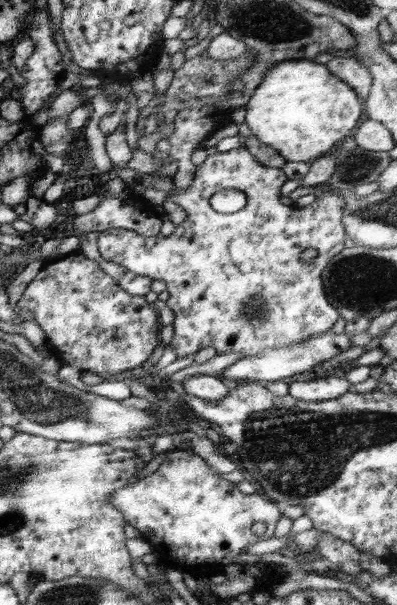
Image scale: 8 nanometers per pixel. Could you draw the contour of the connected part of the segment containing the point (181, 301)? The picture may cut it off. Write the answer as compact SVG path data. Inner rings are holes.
M243 145L208 155L196 168L189 187L176 187L170 181L164 186L167 199L180 205L188 215L186 220L176 225L170 236L159 233L145 237L135 231L117 228L108 229L97 237L99 253L107 261L126 267L135 275L165 281L169 291L167 309L175 316L171 323L175 333L169 345L177 356L195 355L206 347L212 347L222 354L241 352L243 358L249 358L268 348L291 347L332 330L340 314L325 296L321 274L332 257L345 247L344 241L348 237L342 222L344 197L333 191L323 193L306 208L281 203L280 189L288 180L285 172L281 168L261 165ZM222 189L243 191L245 207L230 214L215 211L210 199ZM306 249L316 250L312 262L302 260Z

